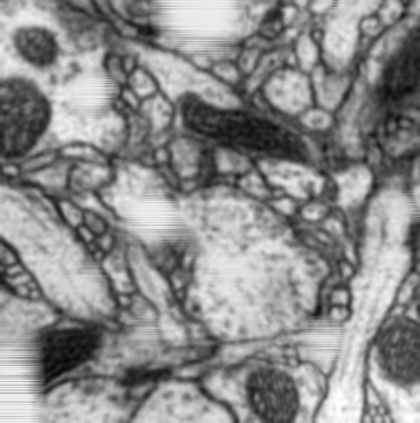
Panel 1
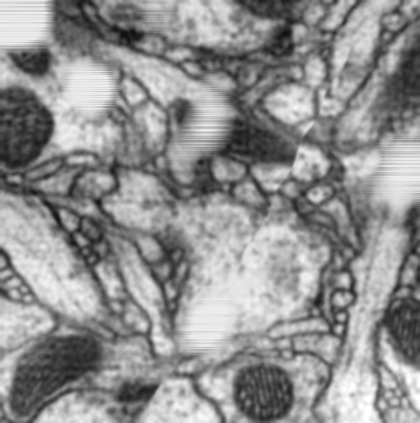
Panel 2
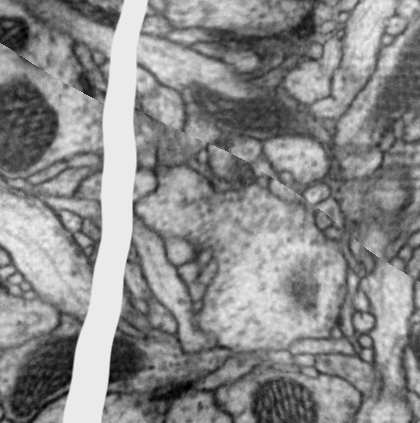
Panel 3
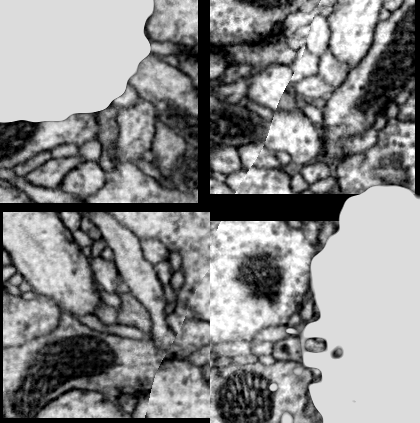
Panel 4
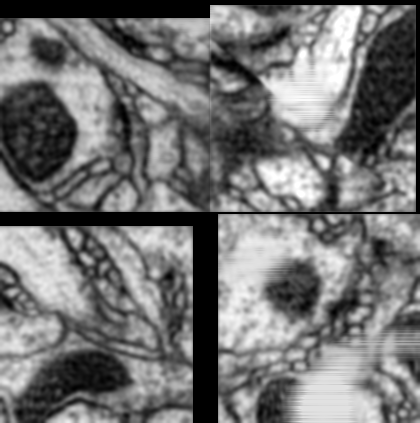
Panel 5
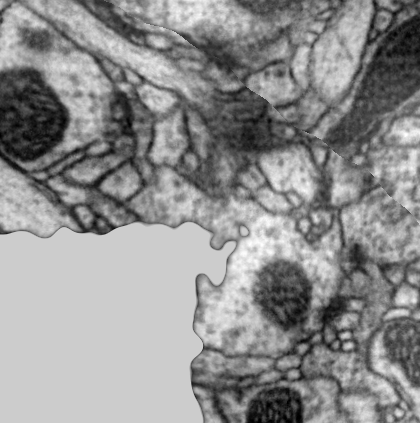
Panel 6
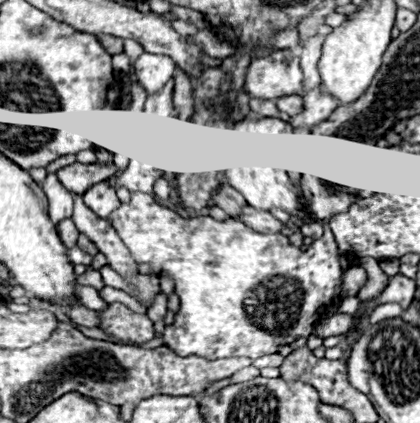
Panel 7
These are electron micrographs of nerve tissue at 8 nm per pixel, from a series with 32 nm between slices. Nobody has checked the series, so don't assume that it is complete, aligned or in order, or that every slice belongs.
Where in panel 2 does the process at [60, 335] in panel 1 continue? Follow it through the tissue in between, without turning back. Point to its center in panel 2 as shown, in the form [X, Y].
[74, 358]

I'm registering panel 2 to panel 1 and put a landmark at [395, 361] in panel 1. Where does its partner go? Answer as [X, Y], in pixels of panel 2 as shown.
[409, 343]

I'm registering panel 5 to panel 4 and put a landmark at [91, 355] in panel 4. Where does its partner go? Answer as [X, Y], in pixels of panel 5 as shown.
[98, 369]

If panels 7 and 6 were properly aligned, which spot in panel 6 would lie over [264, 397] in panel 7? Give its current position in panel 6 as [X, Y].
[287, 401]

